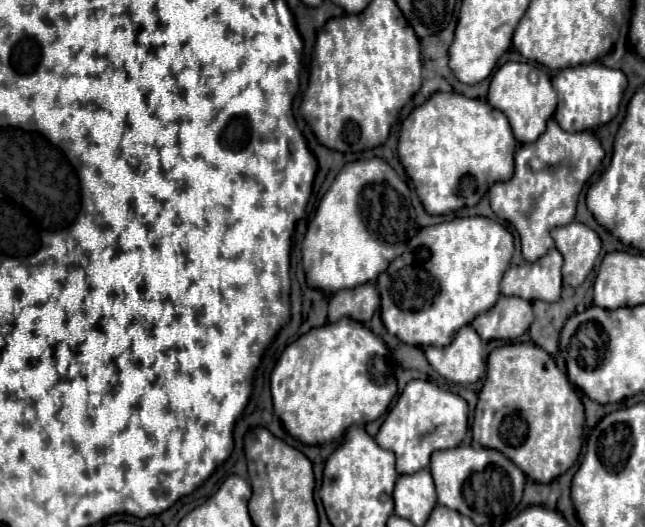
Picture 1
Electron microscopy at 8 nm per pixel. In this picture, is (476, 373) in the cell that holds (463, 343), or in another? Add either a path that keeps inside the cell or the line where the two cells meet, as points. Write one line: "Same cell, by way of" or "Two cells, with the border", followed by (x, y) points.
Same cell, by way of (479, 368)

